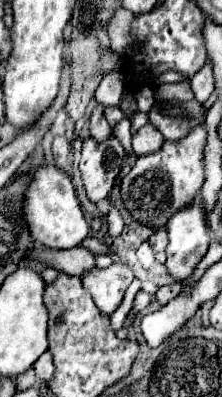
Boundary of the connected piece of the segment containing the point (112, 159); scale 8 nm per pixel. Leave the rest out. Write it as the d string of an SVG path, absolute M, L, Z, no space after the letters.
M114 136L106 142L92 142L92 138L84 142L80 172L90 202L100 202L108 198L114 178L120 174L122 162L124 148Z

